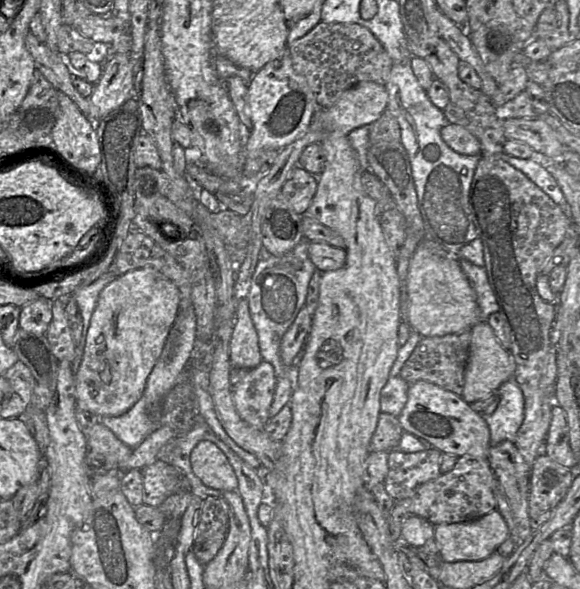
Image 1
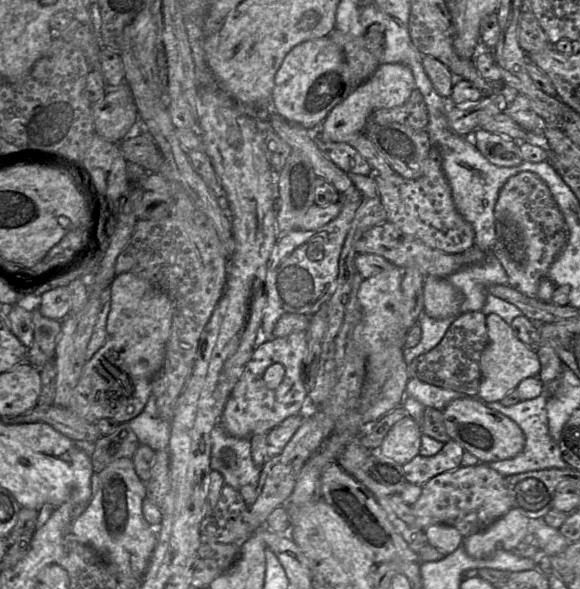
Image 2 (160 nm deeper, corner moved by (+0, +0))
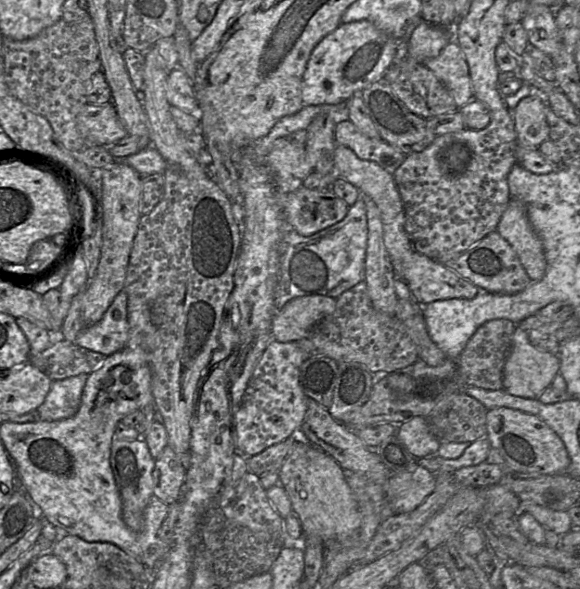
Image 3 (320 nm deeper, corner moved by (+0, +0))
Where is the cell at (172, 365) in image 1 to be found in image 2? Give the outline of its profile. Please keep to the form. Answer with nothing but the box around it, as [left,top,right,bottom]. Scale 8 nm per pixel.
[128,394,171,451]

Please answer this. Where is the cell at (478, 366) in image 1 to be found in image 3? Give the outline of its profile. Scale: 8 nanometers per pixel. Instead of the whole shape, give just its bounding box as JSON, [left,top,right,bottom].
[503,325,560,398]

